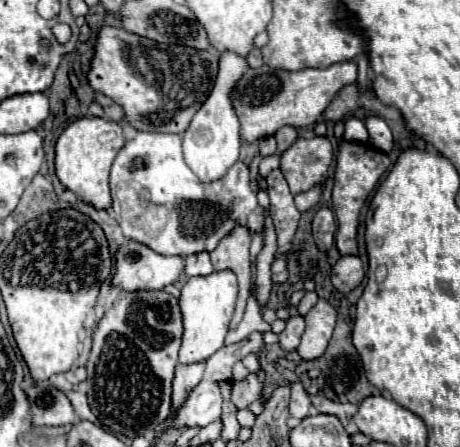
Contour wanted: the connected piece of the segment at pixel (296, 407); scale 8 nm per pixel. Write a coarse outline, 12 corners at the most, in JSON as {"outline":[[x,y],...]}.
{"outline":[[300,381],[292,383],[290,413],[296,419],[308,417],[310,397]]}

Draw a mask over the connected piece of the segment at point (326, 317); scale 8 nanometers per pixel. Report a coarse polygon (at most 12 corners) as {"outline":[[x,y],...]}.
{"outline":[[318,303],[306,315],[298,355],[320,357],[336,323],[334,307]]}

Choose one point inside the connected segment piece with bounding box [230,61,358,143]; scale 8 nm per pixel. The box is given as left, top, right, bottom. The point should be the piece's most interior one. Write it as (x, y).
(265, 99)

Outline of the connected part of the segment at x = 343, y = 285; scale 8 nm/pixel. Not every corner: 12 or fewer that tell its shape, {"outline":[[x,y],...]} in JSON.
{"outline":[[340,257],[332,267],[332,285],[350,293],[364,279],[358,257]]}

